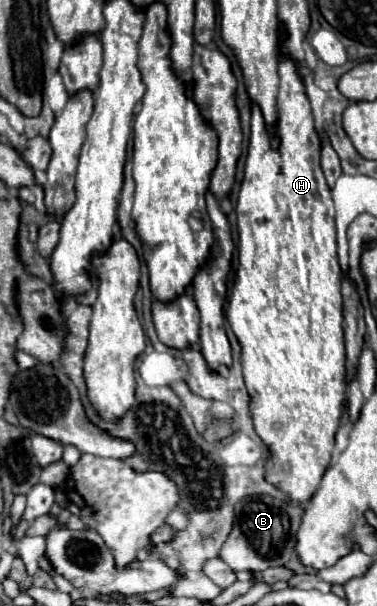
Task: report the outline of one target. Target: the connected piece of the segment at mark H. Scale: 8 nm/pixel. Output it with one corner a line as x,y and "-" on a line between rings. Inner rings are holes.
285,57
279,59
279,77
279,149
269,145
259,107
253,105
251,109
251,139
245,161
245,179
235,209
239,227
239,269
229,299
227,321
241,345
243,379
249,393
253,427
269,449
265,479
281,489
293,503
305,503
315,493
331,461
347,391
341,299
343,271
337,267
335,207
319,165
321,139
315,129
305,85
295,73
293,61

